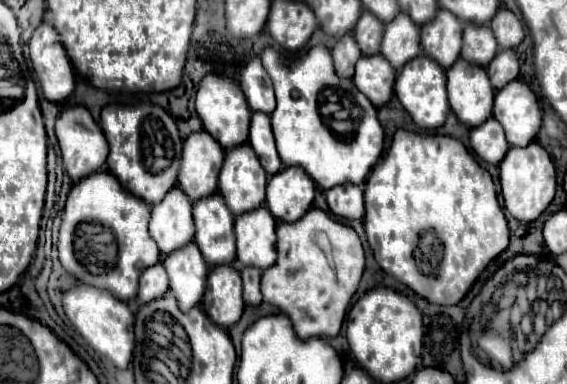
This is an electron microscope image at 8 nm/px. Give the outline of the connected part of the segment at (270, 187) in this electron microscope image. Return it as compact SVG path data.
M285 167L273 175L266 187L267 209L275 219L293 223L301 219L315 197L315 183L301 167Z

